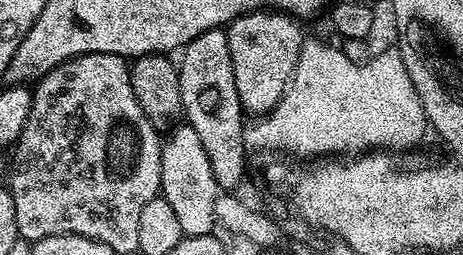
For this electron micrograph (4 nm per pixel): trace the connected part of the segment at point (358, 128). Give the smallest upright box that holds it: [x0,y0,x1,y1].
[250,36,426,160]

